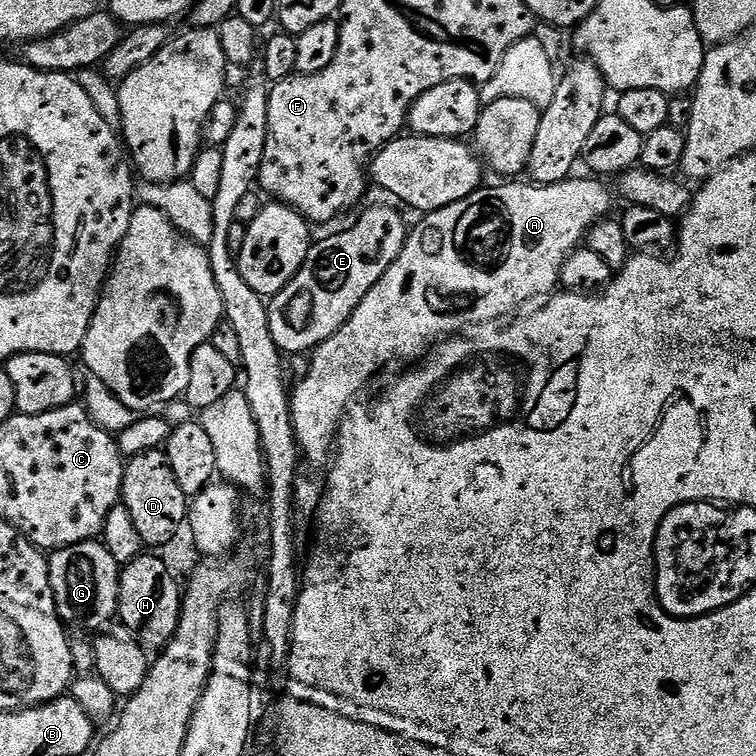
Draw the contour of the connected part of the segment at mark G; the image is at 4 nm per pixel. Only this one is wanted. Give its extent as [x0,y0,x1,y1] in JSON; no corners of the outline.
[48,540,121,634]

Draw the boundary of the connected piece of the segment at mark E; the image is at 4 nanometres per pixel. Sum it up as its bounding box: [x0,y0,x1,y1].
[267,204,410,354]

